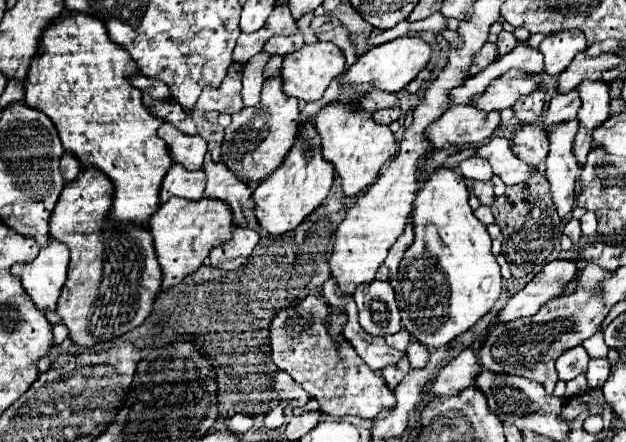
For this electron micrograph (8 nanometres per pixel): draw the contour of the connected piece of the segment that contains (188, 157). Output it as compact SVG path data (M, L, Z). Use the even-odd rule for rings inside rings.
M167 122L161 124L157 134L159 138L165 140L175 164L181 164L185 170L201 170L203 158L207 152L207 144L199 136L187 136L175 130L175 126Z

